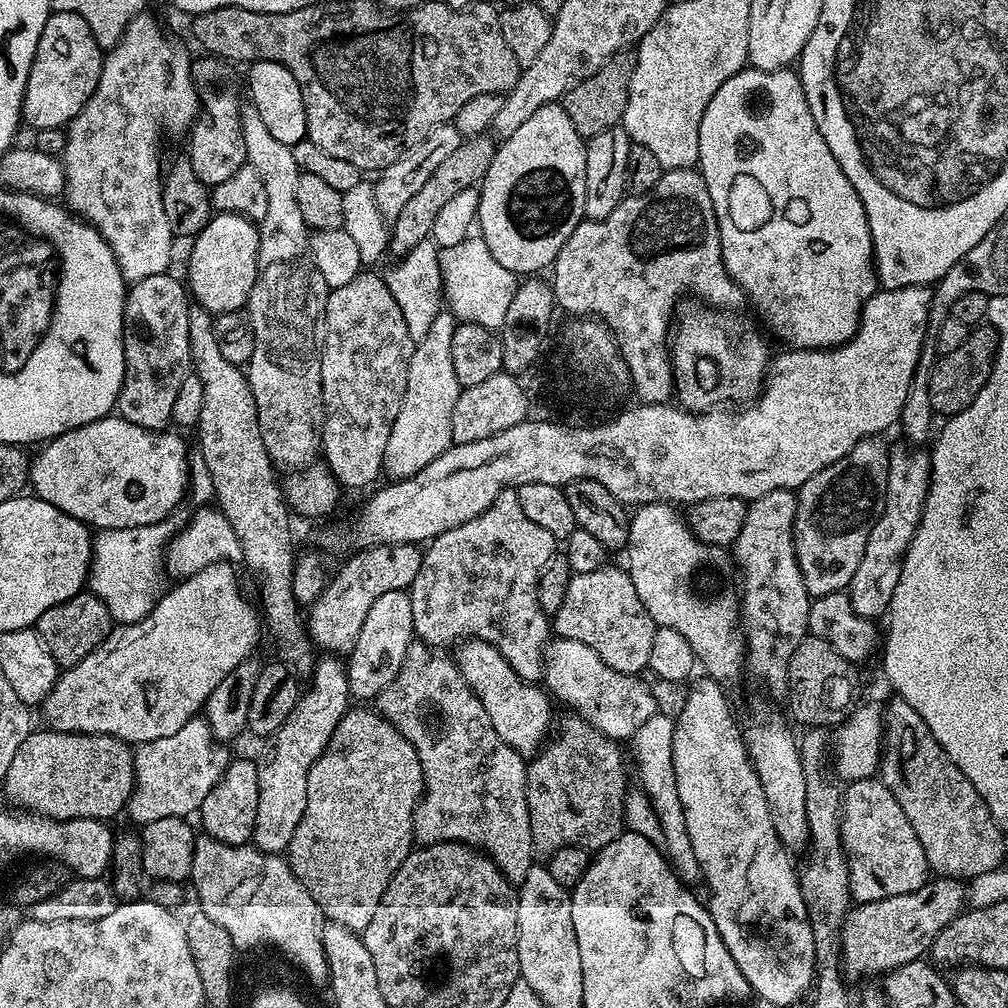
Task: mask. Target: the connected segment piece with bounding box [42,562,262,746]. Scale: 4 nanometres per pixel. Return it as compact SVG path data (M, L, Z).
M228 562L211 564L198 570L194 575L181 579L160 601L157 599L153 603L152 611L147 616L143 616L142 619L135 622L125 623L123 626L113 627L112 633L93 652L86 654L86 658L82 658L82 662L78 662L73 668L63 669L57 675L56 684L42 705L44 716L48 719L47 727L57 732L97 732L99 736L113 736L119 740L125 740L129 746L139 746L146 742L154 742L154 738L166 738L169 734L182 730L182 726L186 726L186 722L197 719L206 698L210 698L214 686L218 686L218 682L222 682L222 678L229 676L242 661L249 659L255 653L252 651L255 650L256 643L260 640L260 632L262 636L261 613L255 603L252 605L240 593L240 584L236 581L236 572L232 568L235 567Z

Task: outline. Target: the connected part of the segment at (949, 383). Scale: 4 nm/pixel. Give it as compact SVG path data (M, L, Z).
M977 326L969 331L966 342L962 342L958 350L940 356L932 366L932 377L928 383L933 413L940 415L941 412L941 417L947 418L957 416L962 410L966 410L966 406L970 406L970 402L978 398L982 386L986 386L999 350L1000 336L995 328Z

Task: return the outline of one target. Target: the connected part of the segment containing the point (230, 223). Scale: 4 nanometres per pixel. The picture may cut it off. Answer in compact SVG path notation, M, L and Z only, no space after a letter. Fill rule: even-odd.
M221 212L213 215L191 244L186 279L191 299L213 314L241 311L247 305L248 295L256 281L259 227L245 216Z

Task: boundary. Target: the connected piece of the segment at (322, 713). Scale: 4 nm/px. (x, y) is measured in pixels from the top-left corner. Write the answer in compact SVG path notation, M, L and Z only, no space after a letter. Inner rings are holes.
M324 654L315 661L316 669L312 672L312 685L303 689L299 702L290 710L290 718L278 726L273 736L267 737L264 753L256 760L258 770L258 818L254 822L251 843L262 852L287 853L290 842L294 838L294 830L298 830L298 822L302 822L302 814L306 810L306 778L310 774L310 766L323 754L338 722L349 711L350 693L348 690L348 670L345 661L336 654Z

